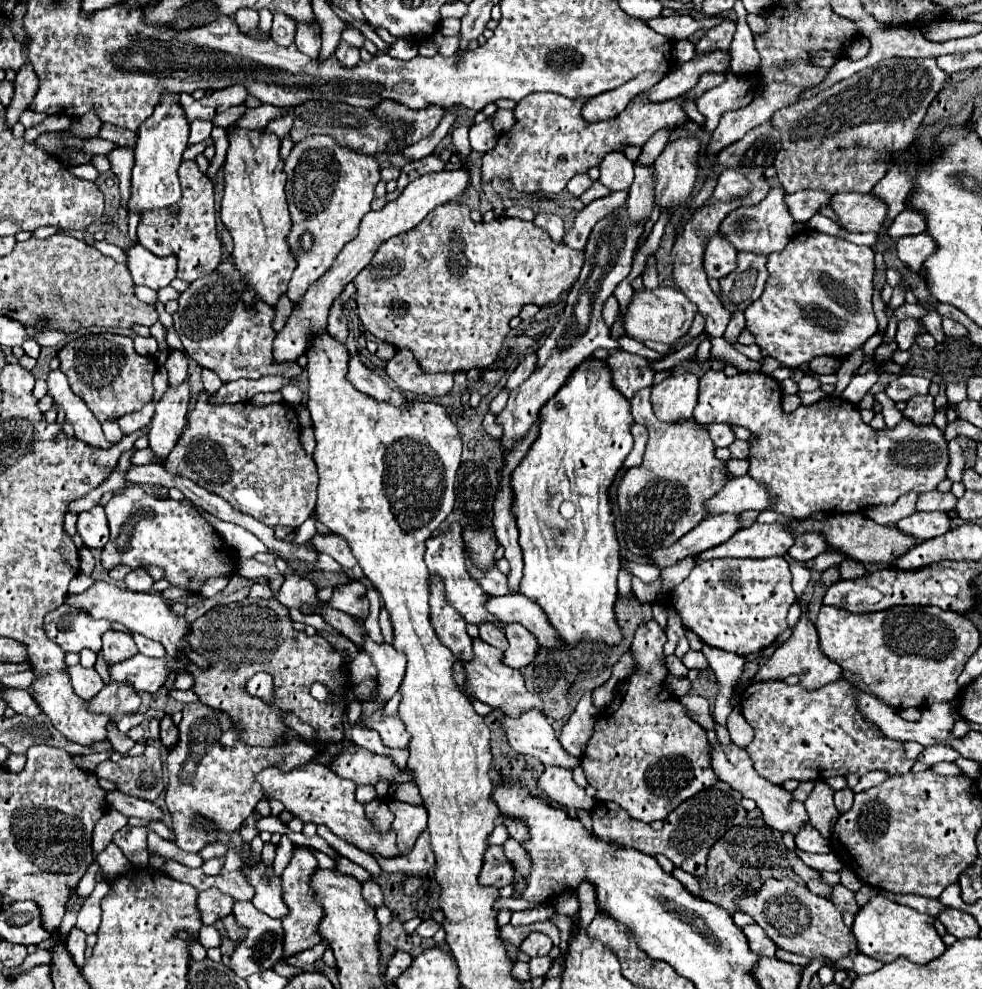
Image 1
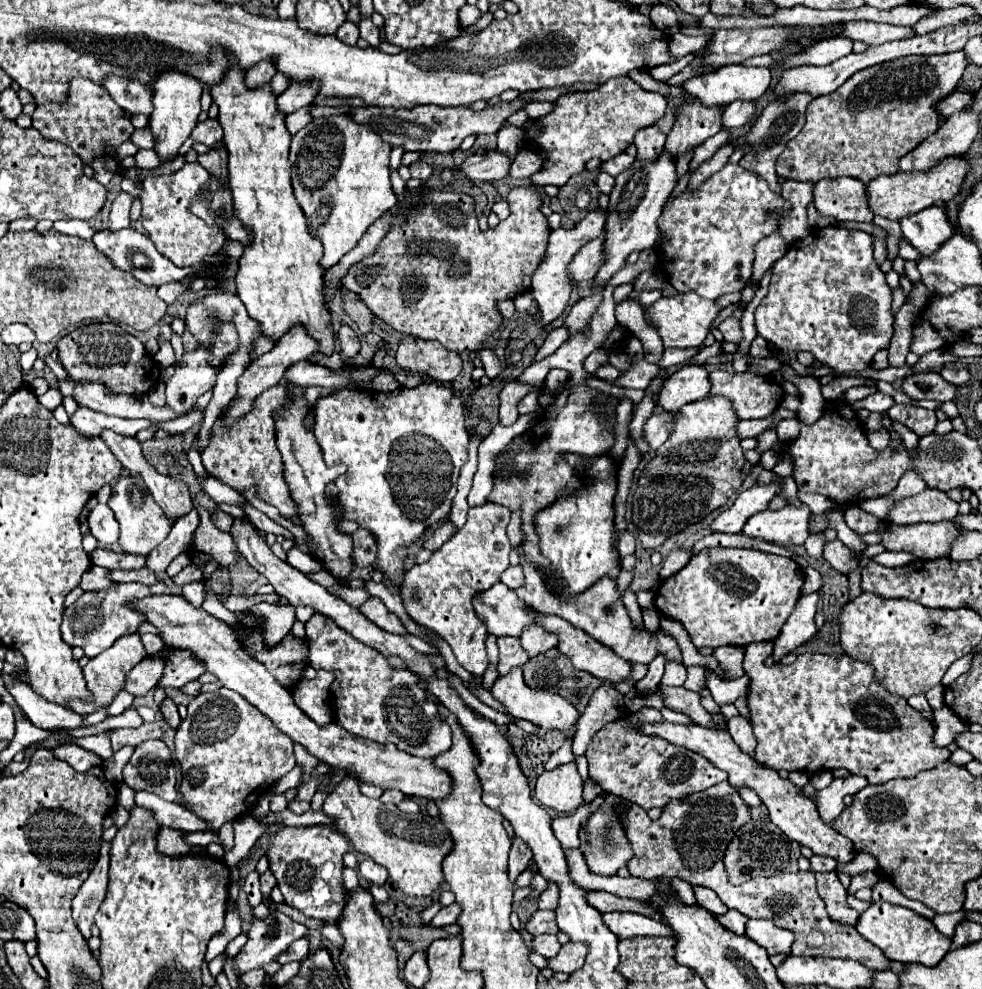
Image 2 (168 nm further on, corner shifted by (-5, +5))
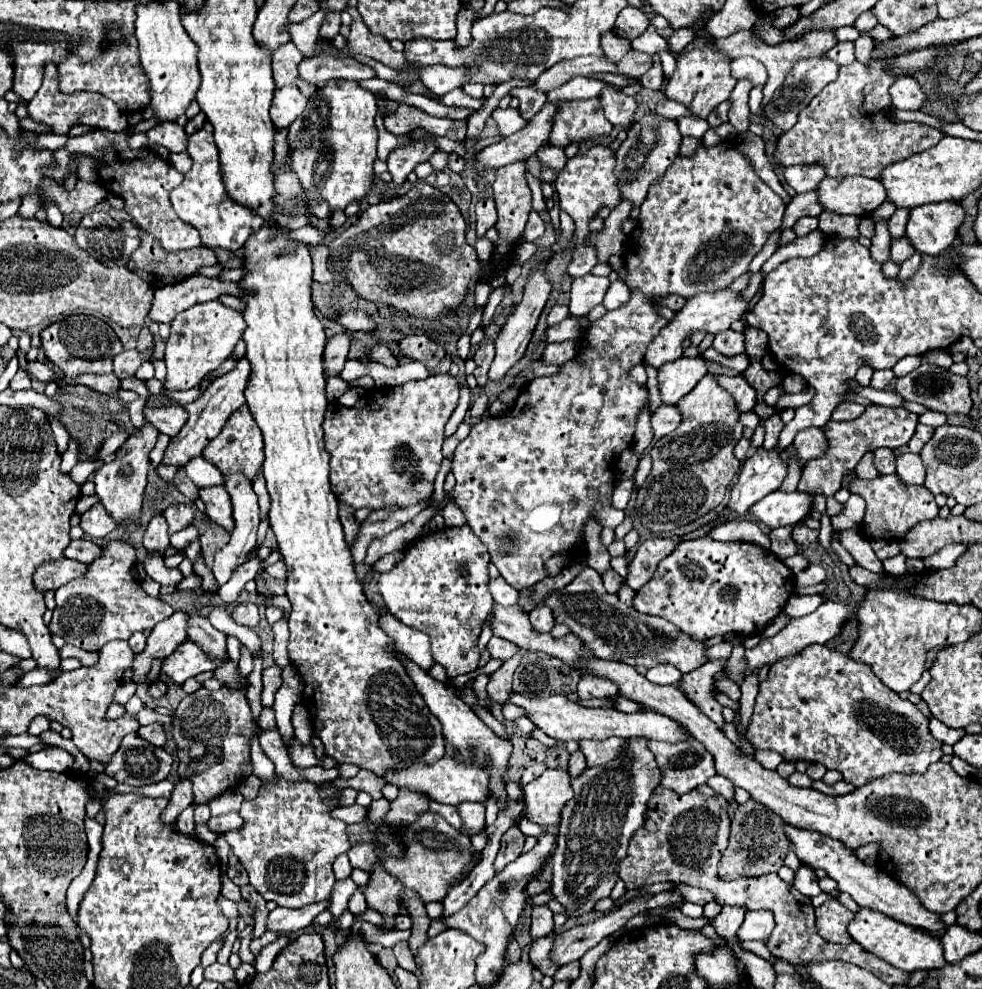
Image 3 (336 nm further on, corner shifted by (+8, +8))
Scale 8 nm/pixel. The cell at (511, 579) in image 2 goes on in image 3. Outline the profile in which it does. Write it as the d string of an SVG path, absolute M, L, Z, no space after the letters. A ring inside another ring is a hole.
M497 577L497 579L491 579L489 583L489 591L495 599L497 605L503 605L503 607L509 607L509 605L515 605L517 603L517 591L511 589L511 585L507 585L503 581L503 577Z

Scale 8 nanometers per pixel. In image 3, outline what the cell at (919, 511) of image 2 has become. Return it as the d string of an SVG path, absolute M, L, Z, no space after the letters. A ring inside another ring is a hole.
M881 475L877 479L851 479L849 487L851 493L861 495L867 503L867 511L865 511L865 519L863 519L863 531L865 529L875 529L875 537L881 539L903 539L907 531L911 531L917 523L927 521L927 519L935 519L937 517L937 503L933 499L933 493L925 487L917 487L917 485L907 485L903 483L897 475Z

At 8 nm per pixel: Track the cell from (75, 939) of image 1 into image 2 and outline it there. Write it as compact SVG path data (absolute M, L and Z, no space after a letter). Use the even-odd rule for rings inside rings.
M104 842L94 870L84 880L84 884L80 886L80 890L76 892L76 896L72 900L72 918L78 924L78 930L82 932L84 938L90 938L90 926L106 896L108 860L110 860L110 844Z

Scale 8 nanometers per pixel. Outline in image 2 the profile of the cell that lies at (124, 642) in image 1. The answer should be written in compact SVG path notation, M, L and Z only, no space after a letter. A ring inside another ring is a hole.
M128 634L128 636L120 636L120 640L116 640L116 644L112 644L112 648L100 652L98 656L90 658L90 662L84 666L84 678L88 682L88 690L94 694L94 700L92 702L80 702L80 700L74 700L72 702L72 710L80 716L86 716L86 714L92 714L94 710L102 708L102 706L108 706L112 702L112 698L116 696L118 690L122 690L124 686L124 678L126 674L136 666L140 664L140 660L144 660L146 656L146 650L142 646L142 640L138 634Z

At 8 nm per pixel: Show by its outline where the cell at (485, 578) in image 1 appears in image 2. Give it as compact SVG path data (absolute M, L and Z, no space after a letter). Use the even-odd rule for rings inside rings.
M528 560L522 562L522 568L524 568L524 584L518 590L514 590L514 592L518 594L520 600L530 604L538 612L556 614L556 616L568 620L570 624L574 624L576 628L584 630L594 640L598 640L600 644L608 646L614 654L618 654L620 658L624 658L628 662L650 664L658 652L664 654L668 660L680 660L682 658L676 640L670 638L668 634L664 634L662 630L658 630L654 636L648 634L646 630L644 632L634 632L632 630L630 616L628 616L624 604L620 602L620 598L616 594L616 582L614 580L602 578L592 588L588 588L586 592L582 592L578 596L560 596L560 594L552 592L550 586L546 586L546 582L540 576L540 572L536 568L532 568L532 564L528 564Z

